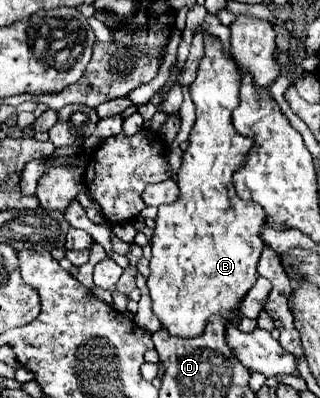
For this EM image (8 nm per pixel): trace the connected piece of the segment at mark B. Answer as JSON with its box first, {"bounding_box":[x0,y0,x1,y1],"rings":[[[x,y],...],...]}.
{"bounding_box":[147,40,265,338],"rings":[[[205,40],[205,54],[197,66],[197,78],[189,86],[189,96],[195,104],[197,120],[193,130],[189,132],[189,148],[183,154],[181,168],[177,172],[177,186],[179,198],[169,204],[161,206],[157,212],[157,226],[151,238],[151,276],[147,278],[147,286],[153,300],[153,312],[161,320],[161,324],[169,330],[171,336],[193,338],[199,336],[205,328],[205,322],[213,314],[223,316],[237,316],[237,304],[245,298],[245,292],[253,288],[257,282],[257,262],[265,242],[261,240],[261,228],[265,226],[265,212],[257,208],[257,204],[245,204],[235,192],[233,174],[245,164],[247,154],[253,146],[253,138],[241,136],[233,128],[231,114],[239,104],[239,88],[241,88],[241,74],[231,58],[225,52],[219,40]]]}

